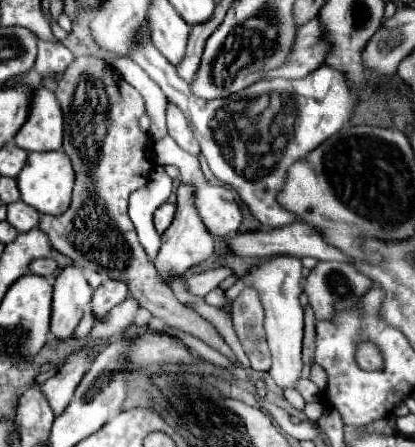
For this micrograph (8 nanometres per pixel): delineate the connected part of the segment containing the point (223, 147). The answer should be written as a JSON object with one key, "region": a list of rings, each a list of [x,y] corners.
{"region":[[[152,42],[140,44],[142,46],[132,54],[132,60],[162,88],[166,98],[184,112],[212,174],[240,194],[240,200],[262,224],[262,230],[294,224],[298,216],[278,202],[286,172],[292,164],[304,160],[312,150],[346,126],[358,96],[348,80],[338,70],[322,66],[302,80],[262,80],[228,98],[204,100],[192,94],[190,84],[176,74],[174,66],[164,62],[164,56]]]}

